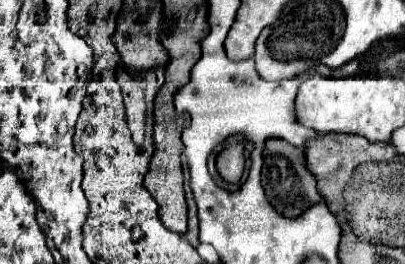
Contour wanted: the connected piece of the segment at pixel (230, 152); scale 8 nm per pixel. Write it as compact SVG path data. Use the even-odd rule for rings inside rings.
M231 146L225 148L219 156L217 156L217 170L219 174L227 180L227 182L239 182L241 174L243 174L243 156L241 156L241 146Z

